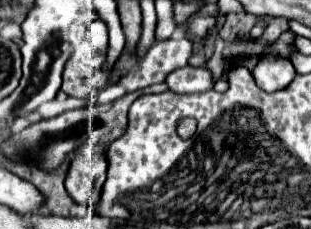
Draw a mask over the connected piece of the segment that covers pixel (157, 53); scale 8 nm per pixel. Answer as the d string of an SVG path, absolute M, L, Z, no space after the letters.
M171 38L167 42L157 42L151 46L147 56L139 64L139 70L121 76L119 84L123 84L129 92L133 92L149 84L163 82L165 74L185 66L189 56L191 56L191 42L187 38Z

